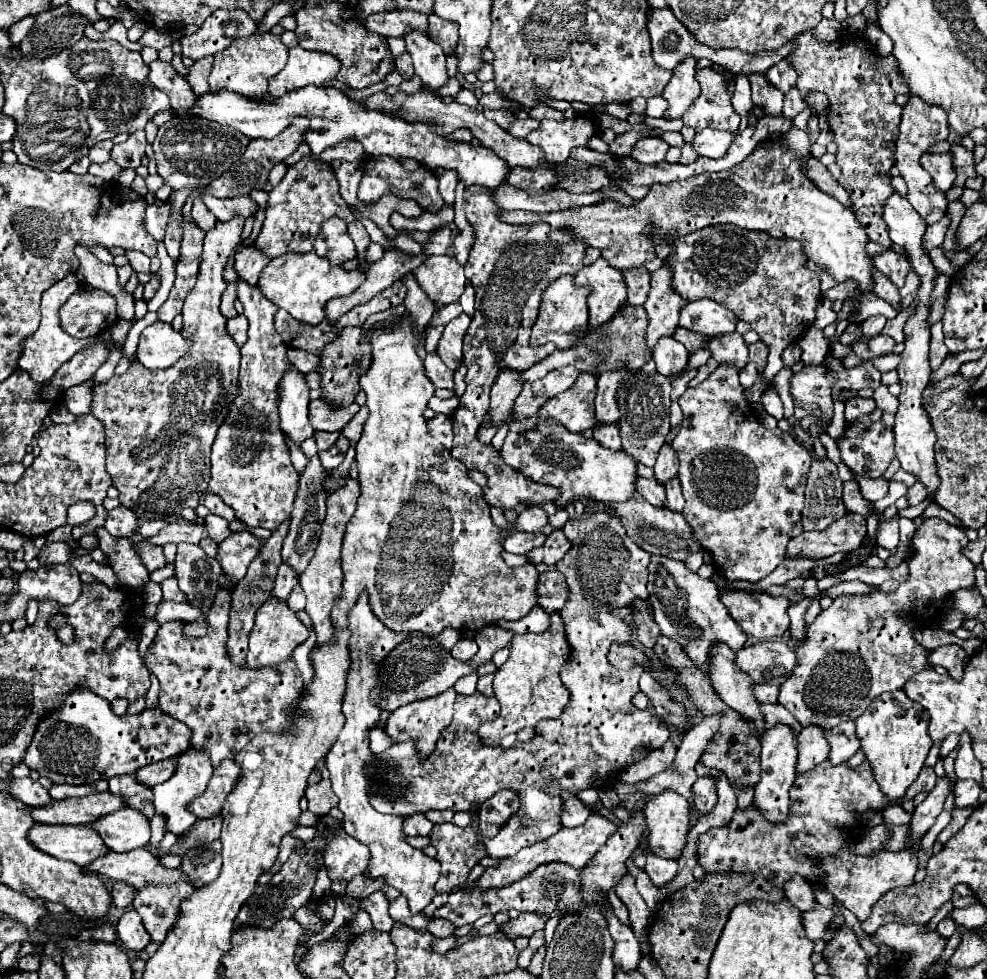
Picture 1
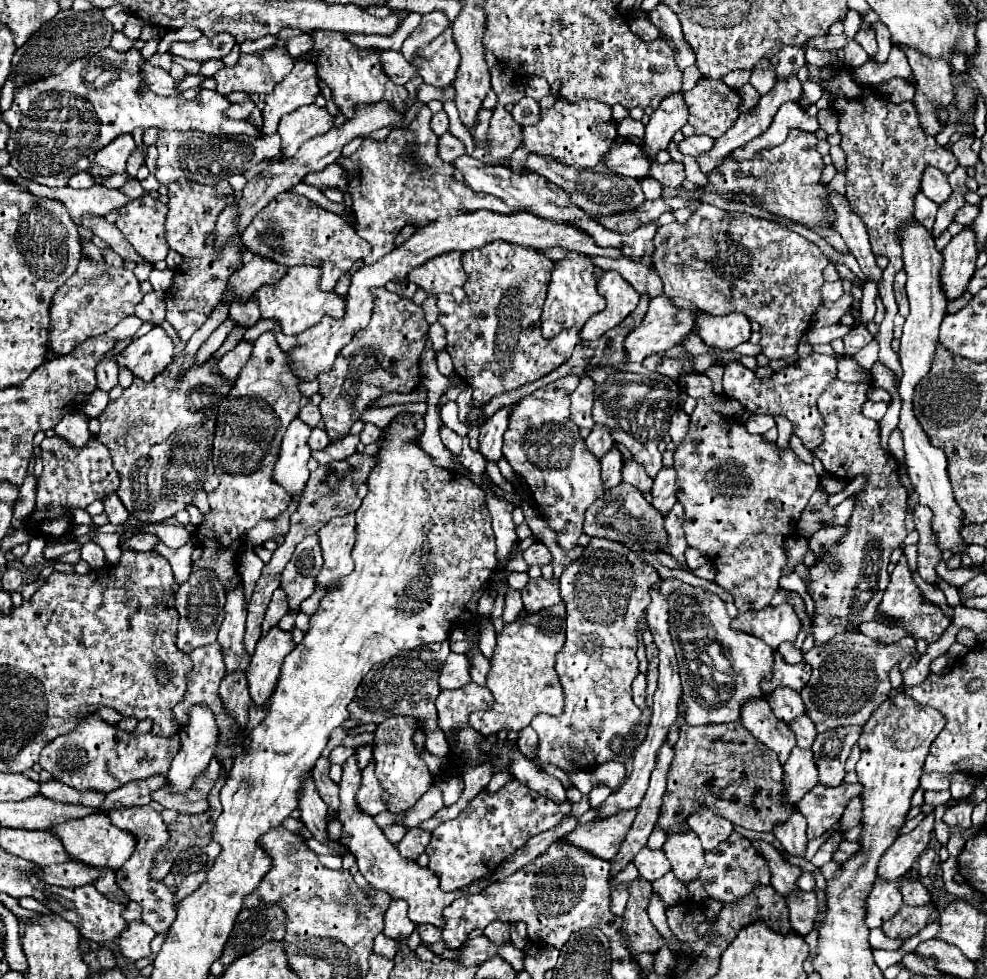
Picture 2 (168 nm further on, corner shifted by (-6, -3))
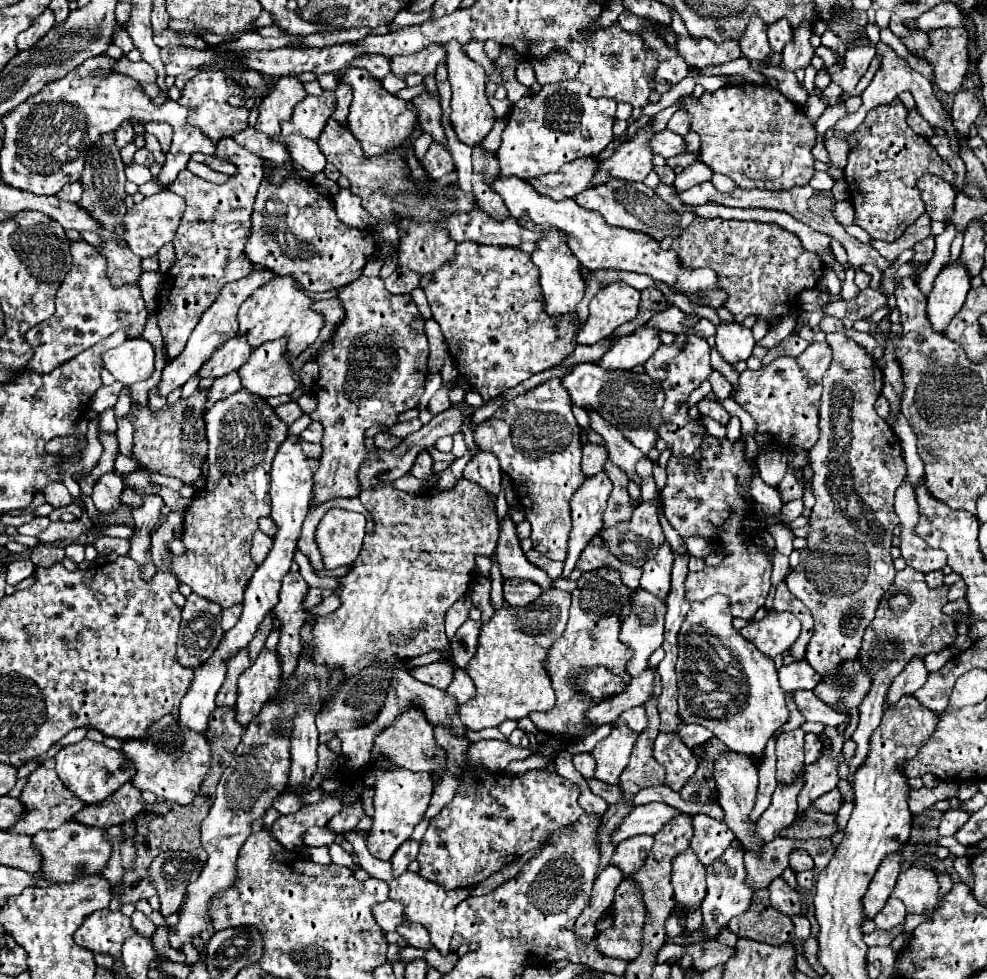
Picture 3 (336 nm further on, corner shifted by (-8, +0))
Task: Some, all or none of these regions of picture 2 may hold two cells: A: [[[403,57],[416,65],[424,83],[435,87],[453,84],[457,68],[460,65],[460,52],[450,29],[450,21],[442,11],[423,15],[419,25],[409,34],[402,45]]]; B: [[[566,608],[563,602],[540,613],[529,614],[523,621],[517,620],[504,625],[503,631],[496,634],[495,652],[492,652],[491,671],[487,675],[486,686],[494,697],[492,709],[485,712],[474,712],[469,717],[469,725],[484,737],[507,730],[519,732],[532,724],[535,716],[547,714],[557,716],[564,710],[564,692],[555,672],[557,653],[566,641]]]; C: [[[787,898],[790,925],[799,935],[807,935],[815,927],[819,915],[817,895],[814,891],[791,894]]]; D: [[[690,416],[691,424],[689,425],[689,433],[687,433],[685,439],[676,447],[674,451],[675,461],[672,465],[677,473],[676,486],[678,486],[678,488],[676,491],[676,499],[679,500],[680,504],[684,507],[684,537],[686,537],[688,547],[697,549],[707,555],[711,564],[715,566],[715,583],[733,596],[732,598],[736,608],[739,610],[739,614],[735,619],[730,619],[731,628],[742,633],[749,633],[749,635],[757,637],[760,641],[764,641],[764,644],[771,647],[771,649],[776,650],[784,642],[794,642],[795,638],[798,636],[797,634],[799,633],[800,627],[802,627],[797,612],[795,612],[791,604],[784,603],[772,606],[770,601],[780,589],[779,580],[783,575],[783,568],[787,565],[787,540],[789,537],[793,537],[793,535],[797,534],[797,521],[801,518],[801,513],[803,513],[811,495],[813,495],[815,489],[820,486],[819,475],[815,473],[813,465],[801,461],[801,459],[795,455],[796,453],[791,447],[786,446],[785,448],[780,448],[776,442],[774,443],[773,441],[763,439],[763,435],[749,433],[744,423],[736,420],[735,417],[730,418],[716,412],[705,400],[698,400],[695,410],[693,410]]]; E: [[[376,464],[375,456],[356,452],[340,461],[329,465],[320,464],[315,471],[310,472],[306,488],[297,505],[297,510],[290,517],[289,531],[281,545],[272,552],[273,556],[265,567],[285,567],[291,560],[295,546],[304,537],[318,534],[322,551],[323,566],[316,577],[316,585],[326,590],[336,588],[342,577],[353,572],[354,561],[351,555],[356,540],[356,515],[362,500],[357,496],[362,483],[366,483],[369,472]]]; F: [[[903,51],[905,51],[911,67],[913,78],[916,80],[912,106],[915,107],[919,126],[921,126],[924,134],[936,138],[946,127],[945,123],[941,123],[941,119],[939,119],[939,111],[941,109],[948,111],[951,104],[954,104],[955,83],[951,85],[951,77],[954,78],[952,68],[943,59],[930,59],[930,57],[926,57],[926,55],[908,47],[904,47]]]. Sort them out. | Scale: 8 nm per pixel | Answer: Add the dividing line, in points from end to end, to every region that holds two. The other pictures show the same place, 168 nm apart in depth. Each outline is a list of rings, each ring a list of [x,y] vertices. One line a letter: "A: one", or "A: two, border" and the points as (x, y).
A: two, border (449, 28), (445, 28), (428, 41), (417, 52), (421, 58), (412, 62)
B: one
C: one
D: two, border (769, 604), (763, 608), (739, 612)
E: two, border (354, 512), (333, 516), (318, 533)
F: one

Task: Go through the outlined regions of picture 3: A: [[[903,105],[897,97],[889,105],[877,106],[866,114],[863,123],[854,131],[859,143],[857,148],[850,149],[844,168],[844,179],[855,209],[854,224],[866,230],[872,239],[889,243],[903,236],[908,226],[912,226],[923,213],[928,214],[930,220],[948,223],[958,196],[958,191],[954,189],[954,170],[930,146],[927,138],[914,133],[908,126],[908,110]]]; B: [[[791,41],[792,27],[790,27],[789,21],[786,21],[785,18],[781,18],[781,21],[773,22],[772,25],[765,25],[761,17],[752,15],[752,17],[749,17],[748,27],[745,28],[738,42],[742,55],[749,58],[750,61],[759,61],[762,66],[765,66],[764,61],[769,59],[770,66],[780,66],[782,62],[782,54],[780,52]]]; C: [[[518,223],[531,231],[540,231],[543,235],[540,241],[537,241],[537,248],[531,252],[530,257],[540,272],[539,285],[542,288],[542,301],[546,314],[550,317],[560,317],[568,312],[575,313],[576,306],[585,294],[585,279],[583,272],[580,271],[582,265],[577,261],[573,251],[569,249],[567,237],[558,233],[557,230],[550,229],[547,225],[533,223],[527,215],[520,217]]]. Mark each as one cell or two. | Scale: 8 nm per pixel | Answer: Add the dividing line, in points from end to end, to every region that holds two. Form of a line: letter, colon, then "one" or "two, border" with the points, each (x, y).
A: two, border (953, 185), (932, 173), (924, 174), (916, 182), (916, 188), (924, 203), (925, 212)
B: two, border (767, 25), (766, 36), (768, 43), (779, 53)
C: one

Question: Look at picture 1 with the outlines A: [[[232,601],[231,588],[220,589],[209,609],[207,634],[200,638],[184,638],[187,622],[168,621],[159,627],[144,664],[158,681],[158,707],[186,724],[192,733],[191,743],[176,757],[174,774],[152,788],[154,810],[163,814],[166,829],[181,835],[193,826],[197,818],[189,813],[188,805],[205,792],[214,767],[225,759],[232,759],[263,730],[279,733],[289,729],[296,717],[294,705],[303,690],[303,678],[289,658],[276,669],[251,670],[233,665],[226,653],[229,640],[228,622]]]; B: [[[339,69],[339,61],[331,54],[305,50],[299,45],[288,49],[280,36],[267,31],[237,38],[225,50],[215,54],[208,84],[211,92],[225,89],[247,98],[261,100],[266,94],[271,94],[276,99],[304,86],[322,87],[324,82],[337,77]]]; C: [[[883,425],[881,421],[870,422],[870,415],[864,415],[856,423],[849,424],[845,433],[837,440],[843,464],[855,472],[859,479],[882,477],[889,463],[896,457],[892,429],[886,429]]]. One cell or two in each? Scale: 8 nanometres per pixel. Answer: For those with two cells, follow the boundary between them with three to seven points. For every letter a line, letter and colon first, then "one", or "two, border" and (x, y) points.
A: two, border (192, 745), (202, 746), (208, 752), (209, 760), (214, 766)
B: two, border (288, 49), (286, 63), (268, 80), (267, 93)
C: one

